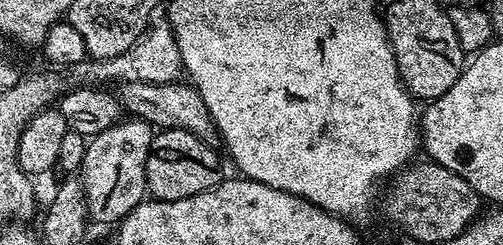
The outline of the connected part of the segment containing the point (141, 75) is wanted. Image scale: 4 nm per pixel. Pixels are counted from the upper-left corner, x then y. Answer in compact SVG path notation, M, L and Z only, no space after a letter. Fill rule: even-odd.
M156 19L147 31L140 34L137 42L133 42L133 46L129 46L129 50L125 50L125 54L108 60L88 58L82 60L80 64L74 65L73 72L79 79L76 81L86 82L91 86L100 85L101 80L149 82L150 84L176 83L184 75L181 50L177 50L177 42L170 23L166 19L159 19Z

